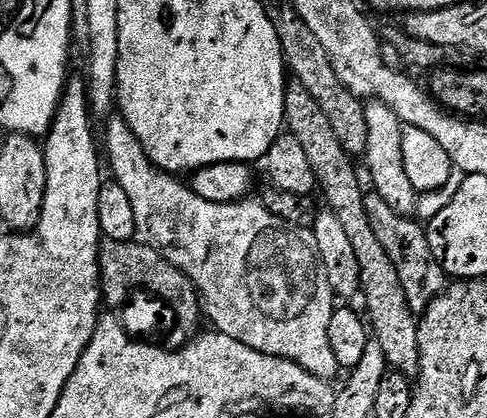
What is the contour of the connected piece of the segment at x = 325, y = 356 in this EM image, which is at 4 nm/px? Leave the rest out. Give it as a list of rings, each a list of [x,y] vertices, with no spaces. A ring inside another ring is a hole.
[[[111,116],[106,122],[105,162],[111,165],[110,177],[129,196],[138,241],[161,252],[169,264],[189,276],[199,292],[206,317],[208,314],[215,325],[212,327],[257,352],[296,362],[318,378],[334,379],[334,374],[341,370],[330,344],[330,320],[337,309],[337,295],[329,282],[329,272],[325,272],[314,229],[294,226],[273,216],[259,200],[214,202],[197,196],[190,185],[182,186],[176,175],[158,170],[152,164],[126,119]]]

